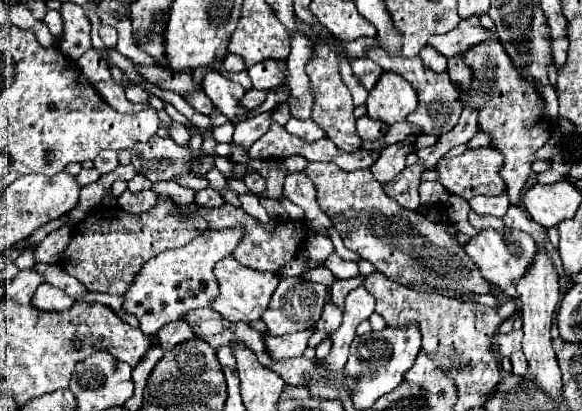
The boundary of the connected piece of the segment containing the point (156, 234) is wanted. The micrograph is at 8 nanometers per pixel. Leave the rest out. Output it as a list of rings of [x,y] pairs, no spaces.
[[[160,194],[158,206],[144,214],[128,214],[120,208],[96,212],[84,222],[76,224],[72,242],[62,254],[62,268],[92,292],[122,296],[150,258],[158,256],[164,250],[188,244],[192,238],[196,238],[196,232],[208,228],[208,222],[202,216],[192,214],[186,218],[186,222],[182,222],[174,214],[180,214],[180,208],[166,194]]]

